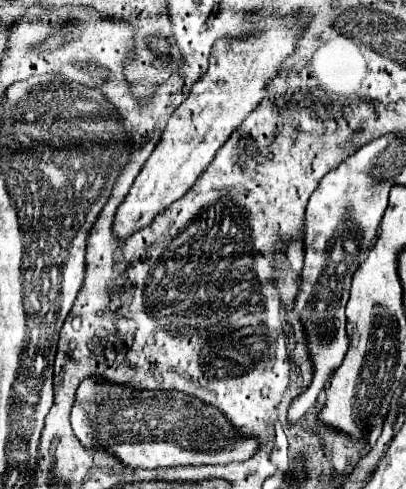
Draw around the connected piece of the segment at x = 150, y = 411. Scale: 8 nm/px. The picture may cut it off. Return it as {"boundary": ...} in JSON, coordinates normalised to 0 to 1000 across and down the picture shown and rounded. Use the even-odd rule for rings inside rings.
{"boundary":[[[219,767],[195,783],[175,836],[175,873],[209,918],[264,918],[298,943],[303,955],[328,963],[446,951],[559,951],[574,943],[613,939],[638,910],[638,894],[628,890],[584,894],[579,873],[549,845],[539,845],[534,832],[520,832],[466,804],[328,796],[318,787],[278,783],[239,767]]]}

